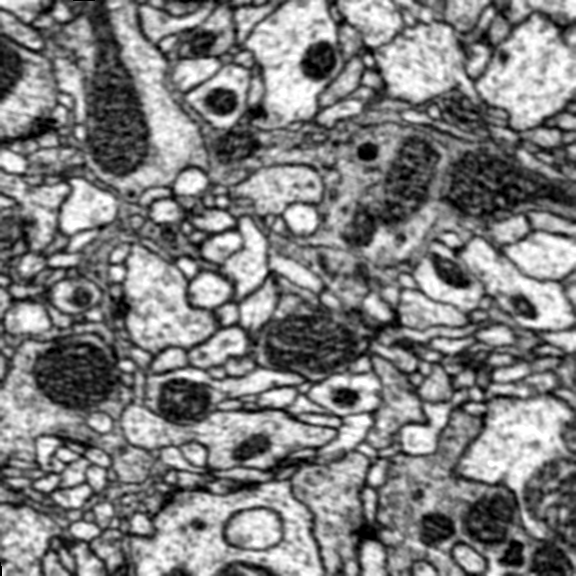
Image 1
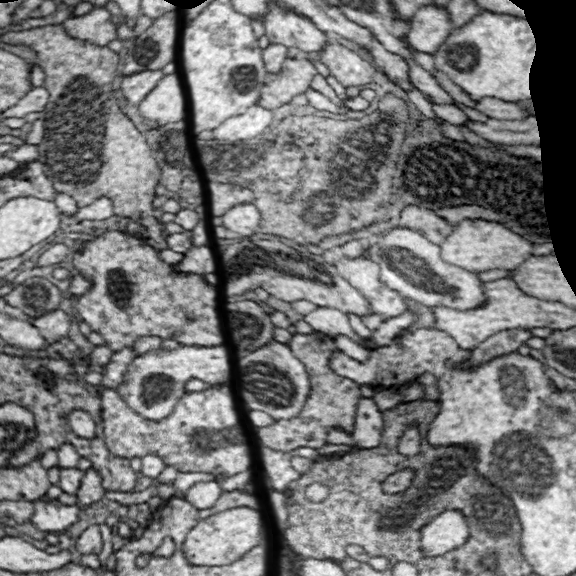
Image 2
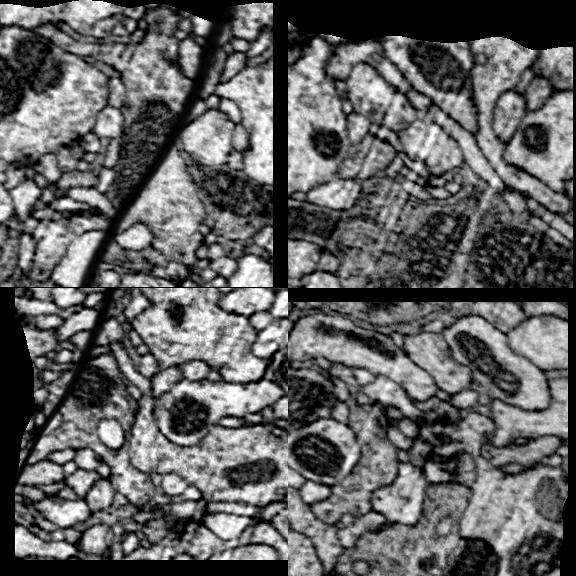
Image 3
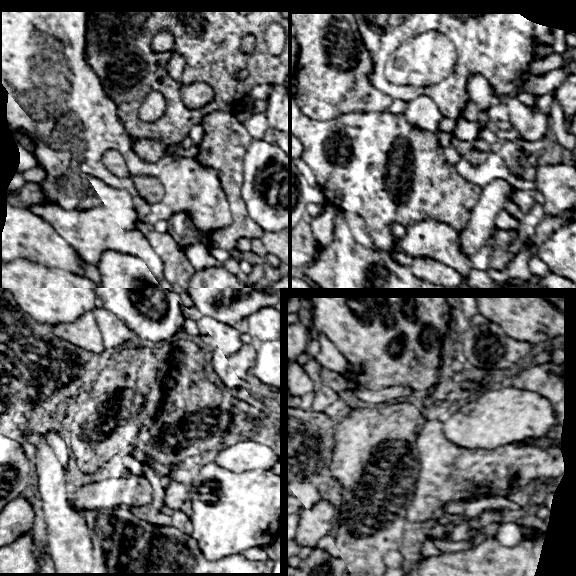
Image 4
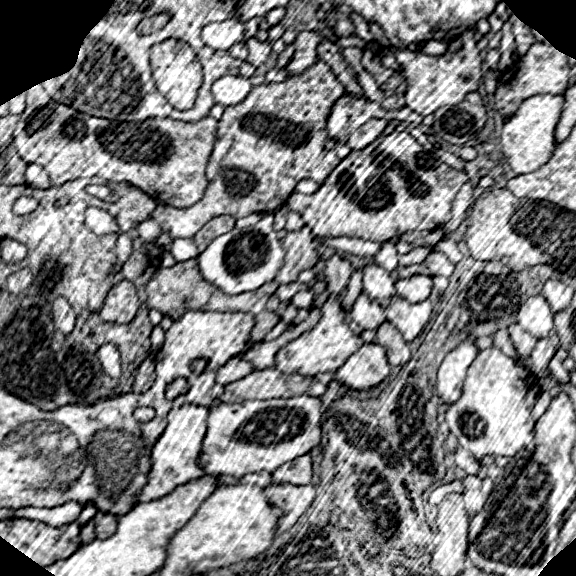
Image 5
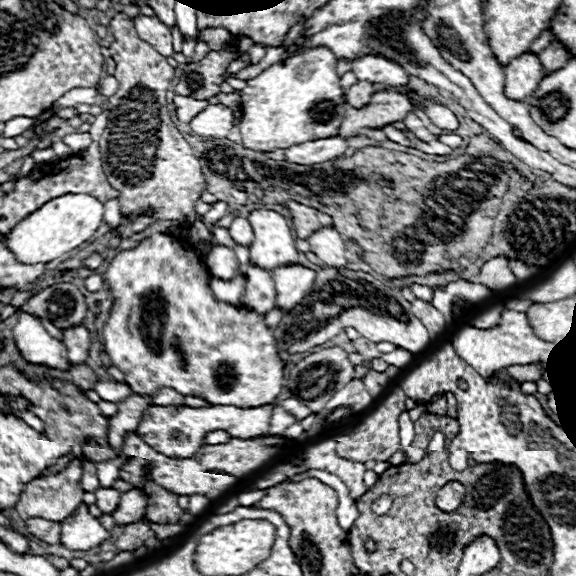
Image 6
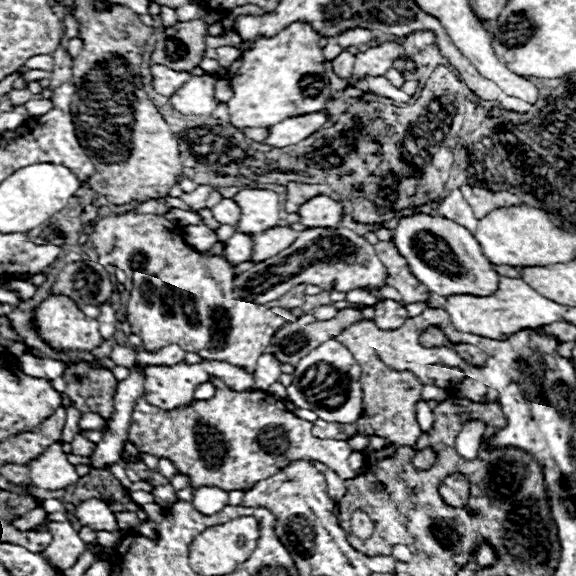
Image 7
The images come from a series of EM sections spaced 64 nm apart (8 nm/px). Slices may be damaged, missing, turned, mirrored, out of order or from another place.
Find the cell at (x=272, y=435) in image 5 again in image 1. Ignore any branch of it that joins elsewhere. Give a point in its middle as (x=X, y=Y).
(x=540, y=305)

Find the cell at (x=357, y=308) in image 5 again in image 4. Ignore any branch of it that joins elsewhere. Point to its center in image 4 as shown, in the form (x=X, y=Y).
(x=265, y=324)

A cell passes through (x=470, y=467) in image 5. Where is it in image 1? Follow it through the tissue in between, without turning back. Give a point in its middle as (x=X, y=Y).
(x=349, y=38)

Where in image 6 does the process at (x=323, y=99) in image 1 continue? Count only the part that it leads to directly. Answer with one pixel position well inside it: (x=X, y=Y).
(x=385, y=108)

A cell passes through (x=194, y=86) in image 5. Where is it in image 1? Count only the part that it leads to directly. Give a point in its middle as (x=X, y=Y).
(x=258, y=527)

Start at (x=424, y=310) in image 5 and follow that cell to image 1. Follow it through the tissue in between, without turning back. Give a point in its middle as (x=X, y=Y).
(x=250, y=268)

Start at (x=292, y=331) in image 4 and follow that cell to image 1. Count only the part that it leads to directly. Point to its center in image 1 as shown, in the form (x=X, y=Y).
(x=207, y=291)

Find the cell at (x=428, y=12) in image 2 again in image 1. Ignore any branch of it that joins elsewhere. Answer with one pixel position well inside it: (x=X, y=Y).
(x=476, y=63)

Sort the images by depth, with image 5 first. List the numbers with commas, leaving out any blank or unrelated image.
5, 4, 7, 6, 2, 3, 1

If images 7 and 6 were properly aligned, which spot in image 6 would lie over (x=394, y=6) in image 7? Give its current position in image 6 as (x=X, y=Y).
(x=421, y=51)

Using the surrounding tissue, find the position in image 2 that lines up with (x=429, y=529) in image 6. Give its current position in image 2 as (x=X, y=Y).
(x=377, y=512)

